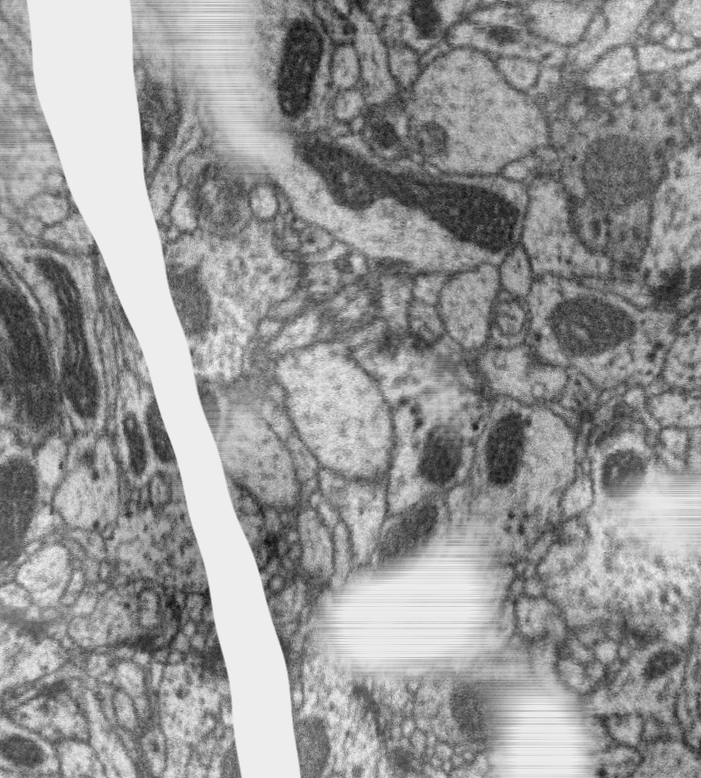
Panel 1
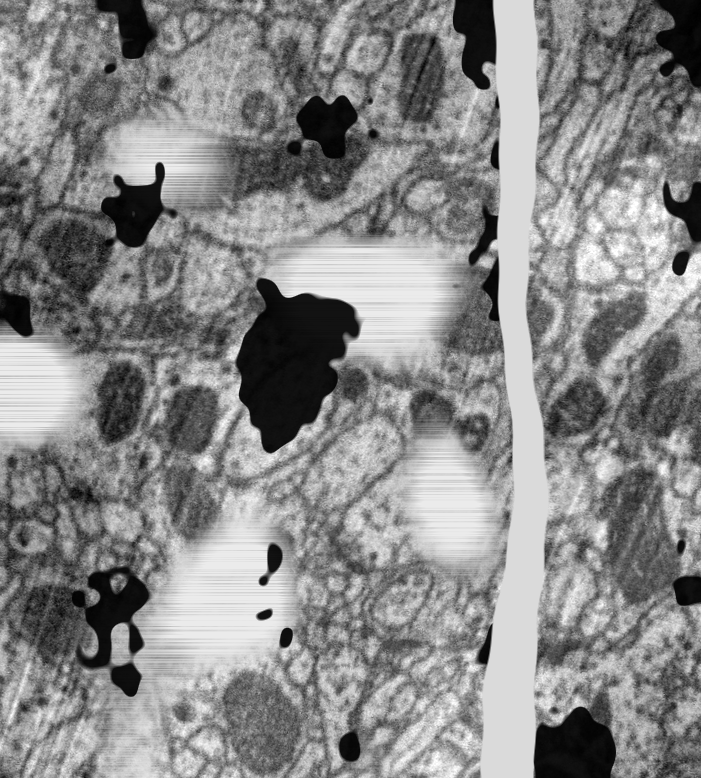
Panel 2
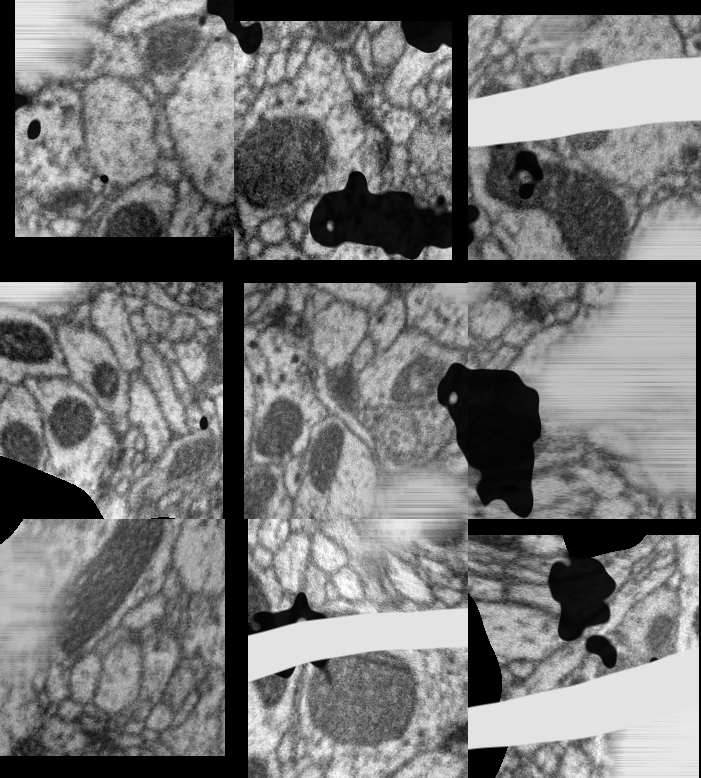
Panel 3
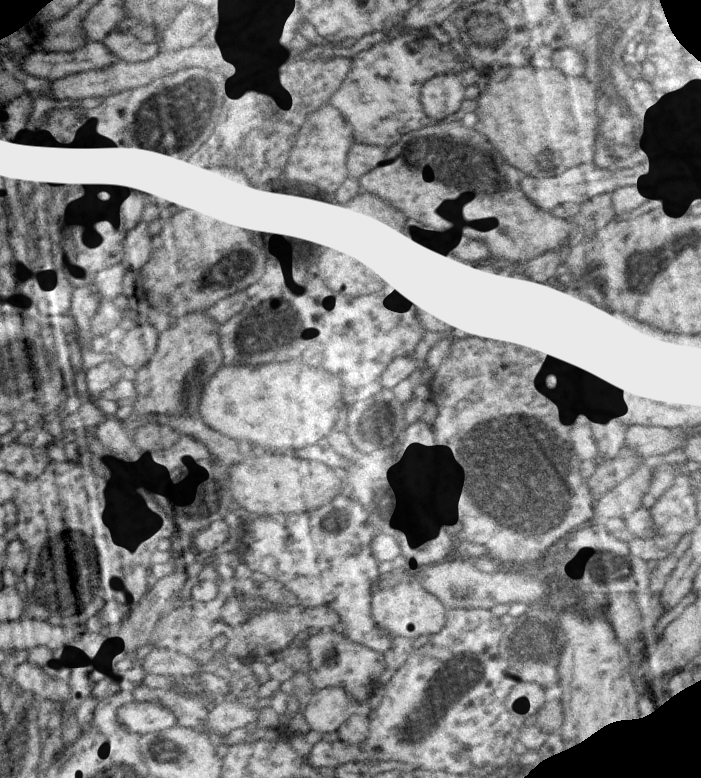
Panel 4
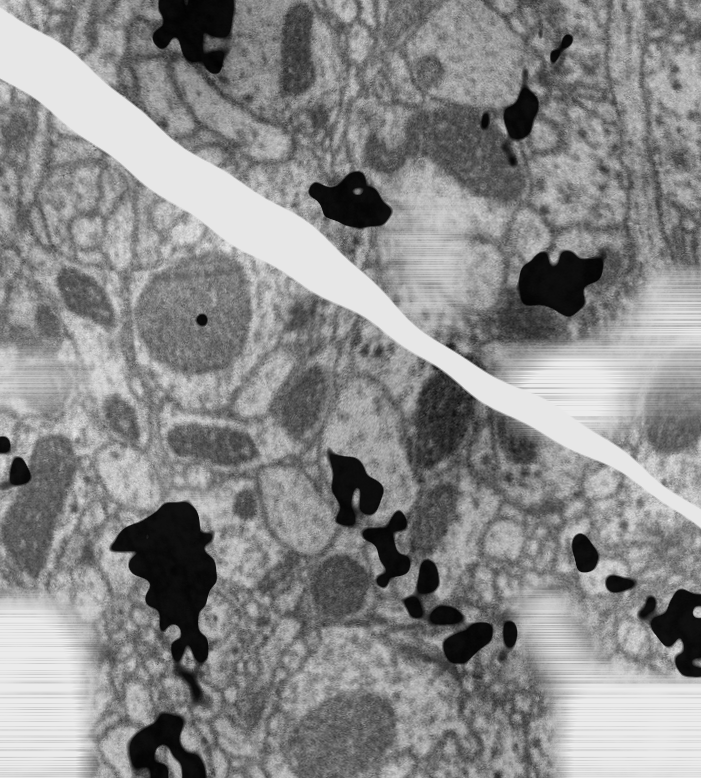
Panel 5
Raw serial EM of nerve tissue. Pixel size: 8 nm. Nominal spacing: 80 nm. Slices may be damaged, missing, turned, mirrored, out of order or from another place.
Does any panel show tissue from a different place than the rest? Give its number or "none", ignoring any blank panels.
none

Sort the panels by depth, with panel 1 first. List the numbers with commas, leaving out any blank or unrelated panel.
1, 2, 3, 5, 4

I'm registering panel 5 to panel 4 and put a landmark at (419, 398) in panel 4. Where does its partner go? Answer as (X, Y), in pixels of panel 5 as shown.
(305, 340)

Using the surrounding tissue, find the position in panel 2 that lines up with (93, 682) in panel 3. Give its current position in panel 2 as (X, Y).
(588, 614)

